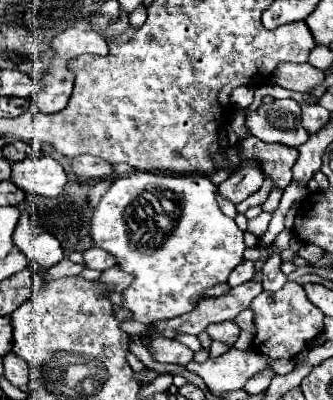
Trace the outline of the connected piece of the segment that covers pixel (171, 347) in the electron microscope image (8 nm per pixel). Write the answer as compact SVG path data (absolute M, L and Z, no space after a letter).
M162 336L152 338L152 350L154 350L154 360L162 362L162 364L172 362L172 364L184 366L194 358L194 352L188 346L176 342L172 338L162 338Z

